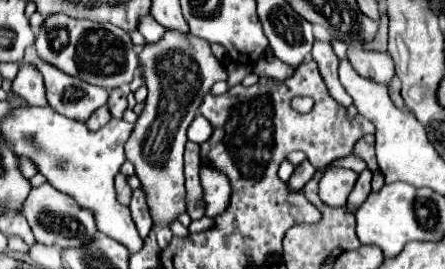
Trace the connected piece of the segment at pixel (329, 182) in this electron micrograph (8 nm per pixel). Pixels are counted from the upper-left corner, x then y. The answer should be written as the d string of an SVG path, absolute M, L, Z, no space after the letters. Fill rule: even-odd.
M330 167L320 179L320 199L330 207L344 207L358 173L344 167Z

